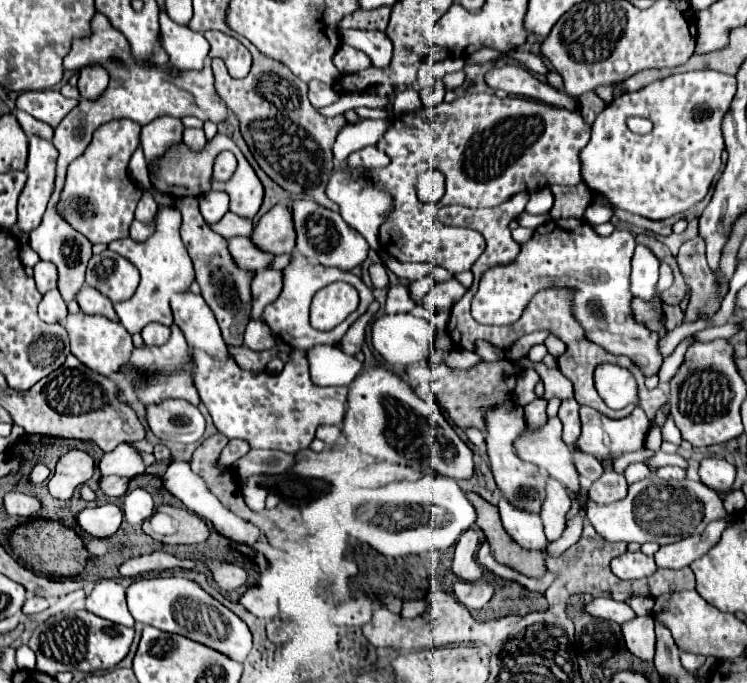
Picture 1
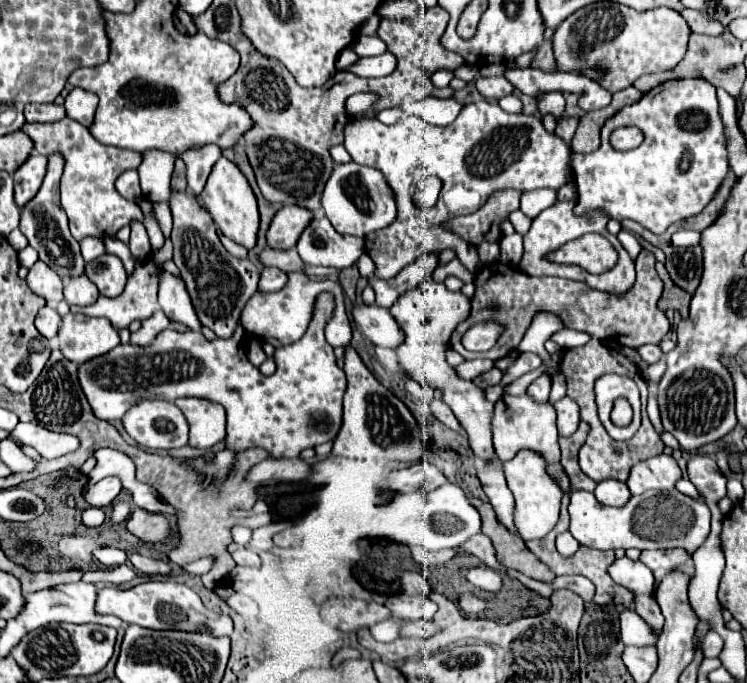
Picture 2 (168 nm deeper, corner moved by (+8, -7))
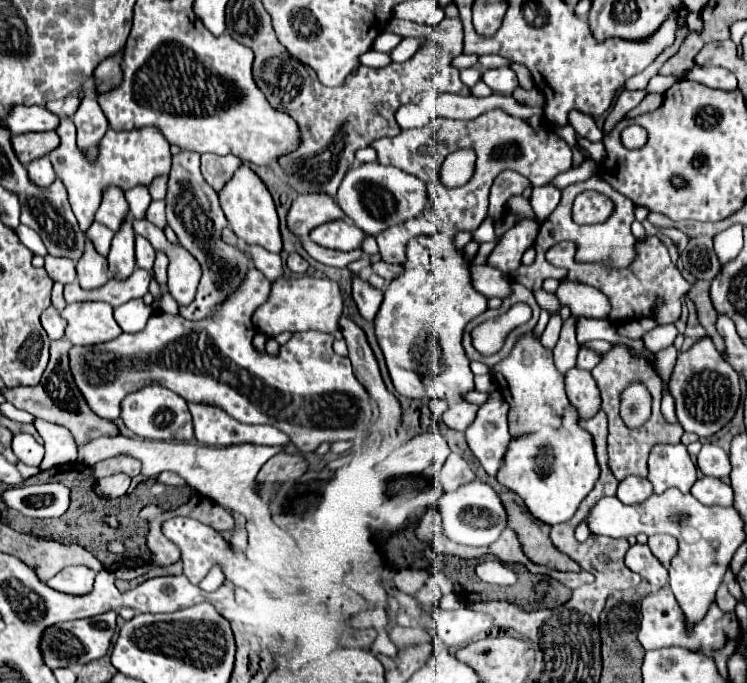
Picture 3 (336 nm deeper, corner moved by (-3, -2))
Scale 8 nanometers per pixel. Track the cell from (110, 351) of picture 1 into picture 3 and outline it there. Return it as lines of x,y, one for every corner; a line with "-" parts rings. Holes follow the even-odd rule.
107,302
67,304
61,316
67,320
67,340
77,346
101,344
123,332
113,318
113,308

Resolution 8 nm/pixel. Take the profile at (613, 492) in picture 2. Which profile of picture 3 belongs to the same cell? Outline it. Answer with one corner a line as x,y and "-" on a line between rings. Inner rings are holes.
627,476
617,490
617,498
623,504
639,504
643,500
647,500
653,494
653,486
647,478
639,478
639,476

